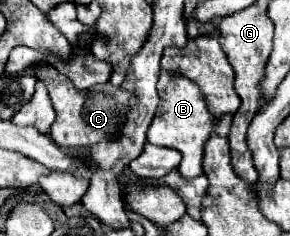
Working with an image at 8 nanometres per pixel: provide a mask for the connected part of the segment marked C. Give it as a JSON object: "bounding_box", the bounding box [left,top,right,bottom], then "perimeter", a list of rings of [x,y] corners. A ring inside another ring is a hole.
{"bounding_box":[37,66,129,148],"perimeter":[[[41,66],[37,70],[37,78],[45,82],[49,90],[49,98],[55,108],[55,122],[49,130],[51,140],[61,148],[91,148],[99,142],[111,142],[119,138],[123,130],[125,116],[129,112],[129,92],[121,87],[115,87],[110,82],[97,84],[93,90],[77,90],[67,76],[57,72],[53,66]]]}

